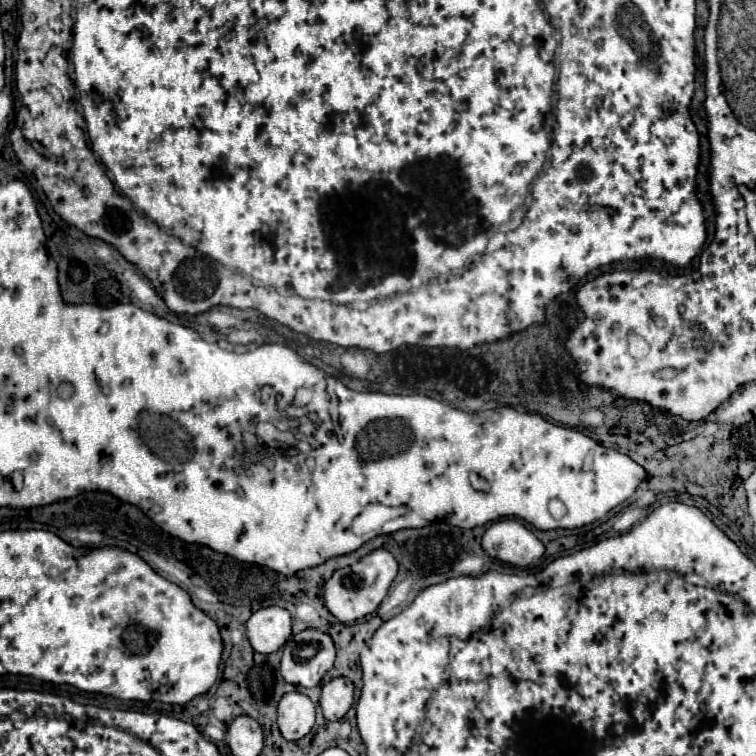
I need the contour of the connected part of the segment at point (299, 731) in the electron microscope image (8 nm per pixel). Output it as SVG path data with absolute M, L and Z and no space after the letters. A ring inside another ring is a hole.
M294 691L278 703L278 727L286 741L300 741L314 727L314 703L310 697Z

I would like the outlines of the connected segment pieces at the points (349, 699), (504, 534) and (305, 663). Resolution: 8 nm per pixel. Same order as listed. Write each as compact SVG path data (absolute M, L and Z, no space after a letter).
M338 677L322 685L320 707L326 719L332 721L342 719L352 707L352 703L354 703L354 685L348 679Z
M516 519L492 523L482 537L482 549L494 559L520 567L526 567L544 555L542 541Z
M304 629L284 645L280 673L294 687L316 687L334 665L334 643L318 629Z

